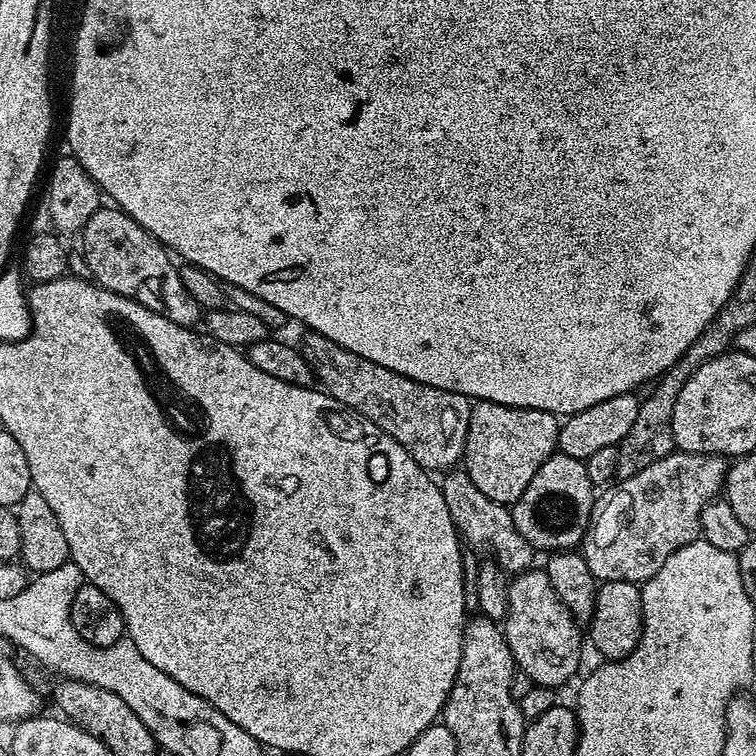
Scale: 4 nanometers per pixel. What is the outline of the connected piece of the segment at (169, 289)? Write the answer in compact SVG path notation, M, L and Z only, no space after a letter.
M101 206L92 215L90 222L86 222L82 239L84 260L92 271L91 279L100 287L170 318L170 322L180 328L192 328L201 323L200 304L183 285L180 269L176 264L172 265L173 257L169 249L154 239L138 222L134 222L132 216L127 216L115 206Z

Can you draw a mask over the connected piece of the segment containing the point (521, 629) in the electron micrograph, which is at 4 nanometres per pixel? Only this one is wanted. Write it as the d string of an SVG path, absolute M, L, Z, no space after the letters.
M544 570L536 571L511 577L507 585L508 613L502 627L517 669L525 671L533 685L556 690L580 668L580 628L571 610L559 600L550 577Z

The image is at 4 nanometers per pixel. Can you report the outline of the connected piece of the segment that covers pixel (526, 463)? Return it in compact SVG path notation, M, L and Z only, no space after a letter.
M478 400L472 404L472 412L468 416L468 429L464 439L462 468L468 472L470 481L486 494L486 498L511 506L518 498L522 498L522 490L530 486L530 478L538 474L540 467L557 451L556 439L560 433L561 421L555 412L544 409L515 408L489 400Z

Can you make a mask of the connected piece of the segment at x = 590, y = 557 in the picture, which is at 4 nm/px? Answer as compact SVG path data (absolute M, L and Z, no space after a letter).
M673 450L669 456L662 458L658 462L654 462L650 466L646 466L646 470L634 474L629 480L620 480L618 484L620 489L605 502L604 509L601 512L599 509L598 515L595 517L594 523L590 528L590 538L585 539L582 544L582 555L585 558L586 566L589 567L590 574L595 576L597 581L600 582L617 580L618 582L630 582L631 584L639 585L643 585L645 580L654 578L654 574L658 574L658 570L662 570L662 562L666 562L666 558L670 558L670 554L674 554L682 546L691 544L693 540L700 536L700 515L702 514L702 510L710 501L717 499L721 495L722 489L726 484L728 469L729 465L723 456L707 456L706 454L698 454L697 452Z

